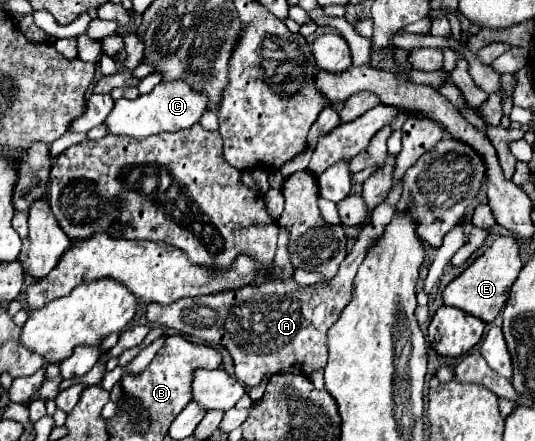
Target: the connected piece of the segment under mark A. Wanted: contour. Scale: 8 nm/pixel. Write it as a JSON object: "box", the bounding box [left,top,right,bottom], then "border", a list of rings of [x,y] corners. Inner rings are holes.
{"box":[146,118,446,386],"border":[[[408,118],[402,126],[402,152],[396,156],[394,170],[394,188],[388,198],[374,208],[372,222],[360,230],[360,236],[346,256],[344,264],[340,264],[338,274],[326,286],[300,286],[292,280],[292,262],[288,254],[288,232],[280,228],[278,252],[276,252],[276,272],[278,278],[260,286],[246,286],[236,292],[220,292],[198,298],[178,300],[170,306],[148,304],[146,320],[156,326],[166,326],[176,330],[182,336],[196,336],[212,344],[224,346],[232,360],[236,378],[246,386],[258,386],[264,376],[278,372],[292,374],[310,374],[318,368],[326,366],[328,360],[328,328],[338,320],[340,312],[346,308],[352,298],[352,280],[356,276],[358,266],[362,264],[368,248],[384,234],[384,228],[390,224],[394,216],[394,206],[402,194],[402,174],[430,148],[434,148],[436,140],[442,140],[446,132],[432,124],[430,120]]]}

